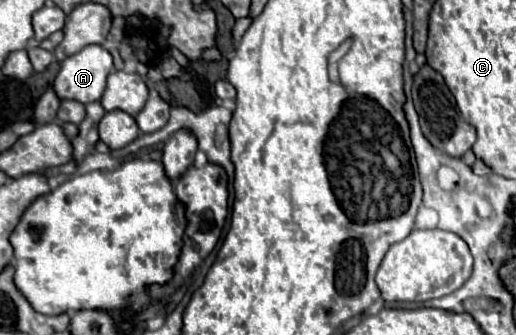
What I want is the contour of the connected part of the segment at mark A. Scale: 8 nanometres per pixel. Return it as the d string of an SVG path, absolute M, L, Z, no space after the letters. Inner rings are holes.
M92 44L62 62L52 90L60 100L90 104L102 98L106 78L112 70L112 56L102 46Z

